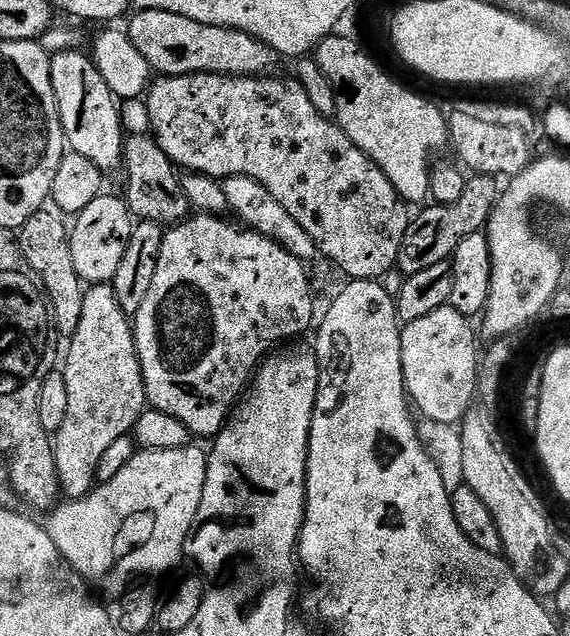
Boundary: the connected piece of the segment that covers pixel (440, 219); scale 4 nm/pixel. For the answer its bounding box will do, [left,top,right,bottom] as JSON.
[396,174,500,277]

